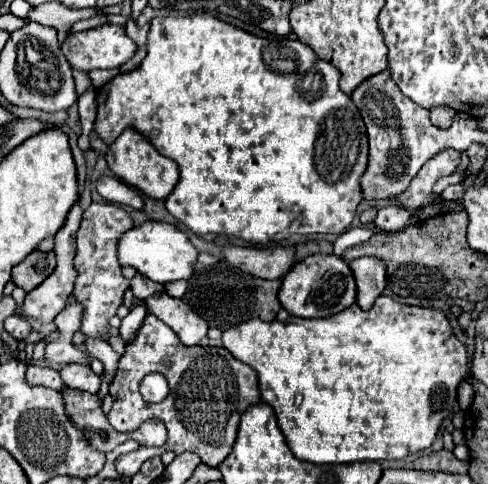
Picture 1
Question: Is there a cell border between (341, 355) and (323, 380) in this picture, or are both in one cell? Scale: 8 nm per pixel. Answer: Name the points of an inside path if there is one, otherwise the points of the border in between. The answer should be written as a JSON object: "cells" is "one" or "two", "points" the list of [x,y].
{"cells":"one","points":[[336,370]]}

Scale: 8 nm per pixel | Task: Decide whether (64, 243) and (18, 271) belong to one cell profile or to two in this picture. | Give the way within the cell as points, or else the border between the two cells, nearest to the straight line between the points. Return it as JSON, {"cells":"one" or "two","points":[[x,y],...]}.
{"cells":"two","points":[[27,292],[31,292],[31,290],[40,286],[45,281],[45,278],[50,276],[51,272],[55,269],[56,256],[52,250]]}

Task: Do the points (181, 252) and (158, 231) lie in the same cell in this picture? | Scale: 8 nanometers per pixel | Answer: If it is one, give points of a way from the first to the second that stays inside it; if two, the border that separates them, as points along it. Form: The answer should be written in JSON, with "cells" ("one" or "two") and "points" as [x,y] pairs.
{"cells":"one","points":[[172,240]]}

